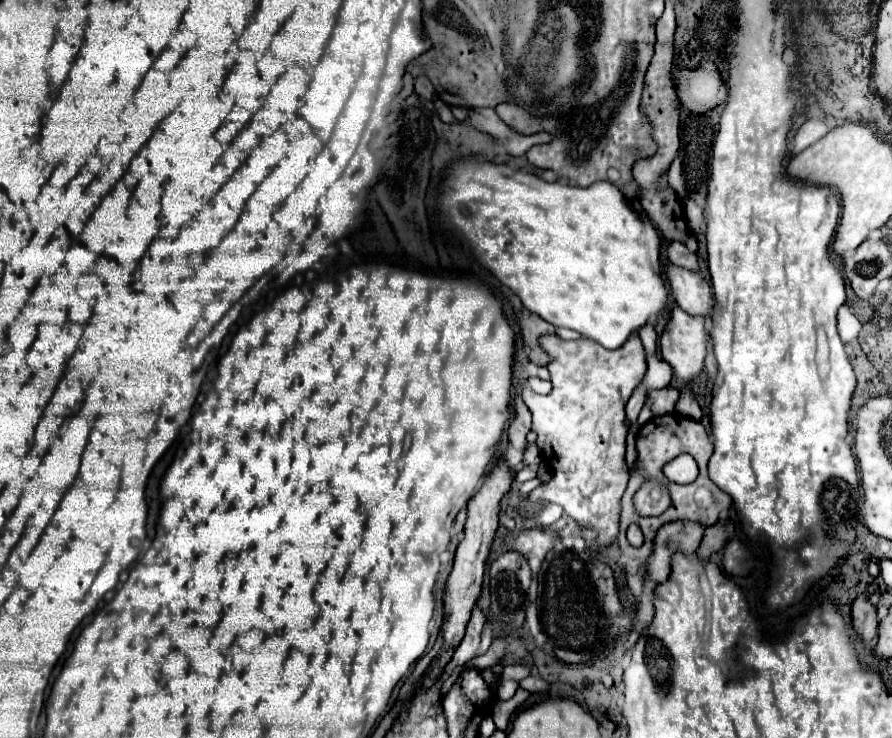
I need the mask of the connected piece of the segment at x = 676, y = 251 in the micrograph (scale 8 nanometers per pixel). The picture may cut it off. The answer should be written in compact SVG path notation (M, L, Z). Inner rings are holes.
M670 242L670 246L668 246L668 260L670 262L674 262L674 264L678 264L678 266L684 266L684 268L690 268L690 270L698 270L698 258L682 244L682 242Z

